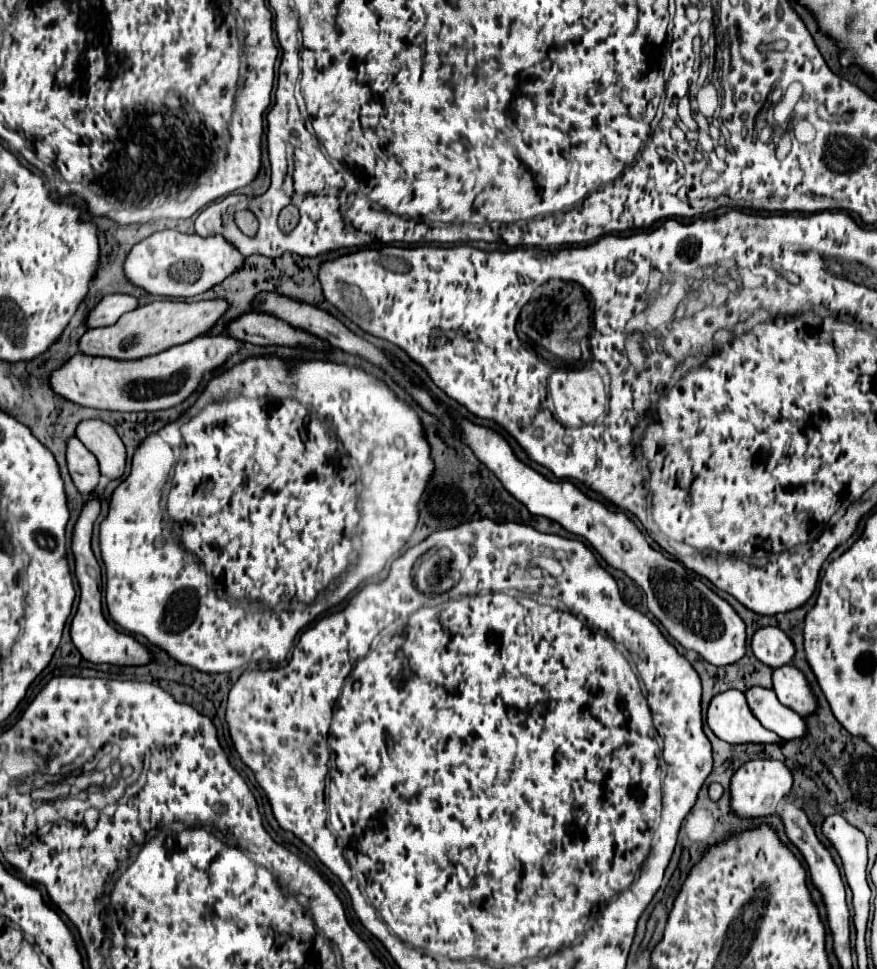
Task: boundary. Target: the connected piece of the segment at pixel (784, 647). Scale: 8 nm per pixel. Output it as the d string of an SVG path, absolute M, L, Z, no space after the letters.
M761 627L751 641L755 657L771 669L789 665L795 657L793 641L777 627Z

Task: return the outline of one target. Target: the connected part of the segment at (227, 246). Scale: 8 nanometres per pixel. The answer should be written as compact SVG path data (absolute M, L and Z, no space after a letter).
M159 231L141 243L137 243L125 259L125 275L127 279L153 295L163 297L195 297L199 293L209 291L217 283L223 283L233 271L245 263L245 255L241 255L227 239L221 235L187 235L179 231Z

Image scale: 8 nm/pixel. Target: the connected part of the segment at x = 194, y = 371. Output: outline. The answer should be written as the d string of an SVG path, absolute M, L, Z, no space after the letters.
M201 335L191 343L183 343L151 355L147 359L111 359L93 355L75 355L61 369L53 371L51 387L65 399L83 407L107 411L163 411L191 397L203 377L223 367L227 359L243 347L243 341L229 335Z

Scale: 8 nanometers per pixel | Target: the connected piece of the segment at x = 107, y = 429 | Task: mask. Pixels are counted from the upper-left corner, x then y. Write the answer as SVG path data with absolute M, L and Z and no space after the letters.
M83 421L77 427L77 439L97 457L101 475L107 479L119 479L125 473L127 453L117 431L103 421Z

